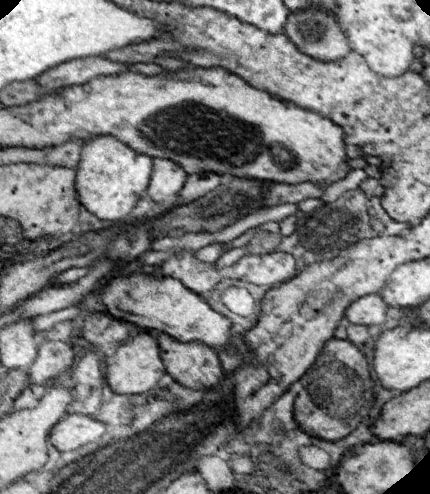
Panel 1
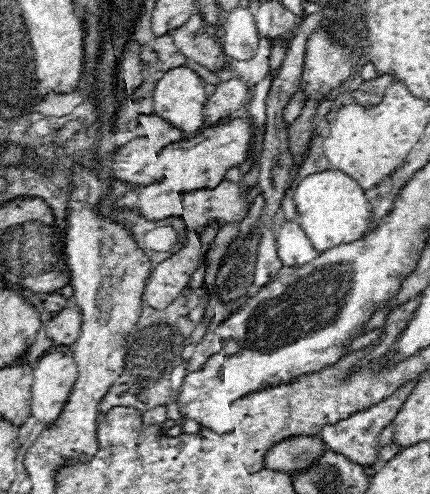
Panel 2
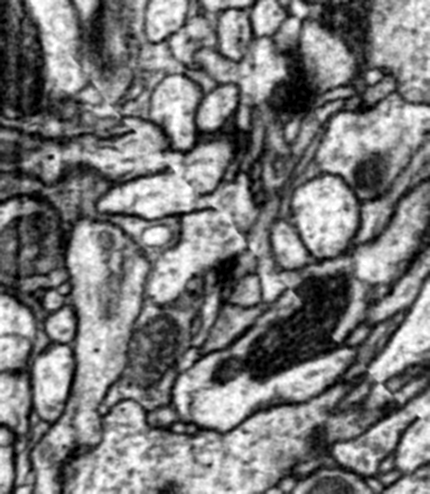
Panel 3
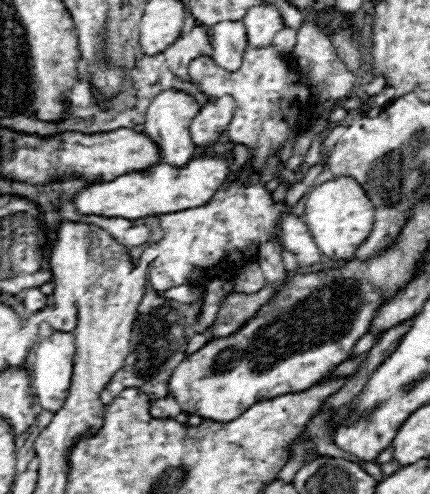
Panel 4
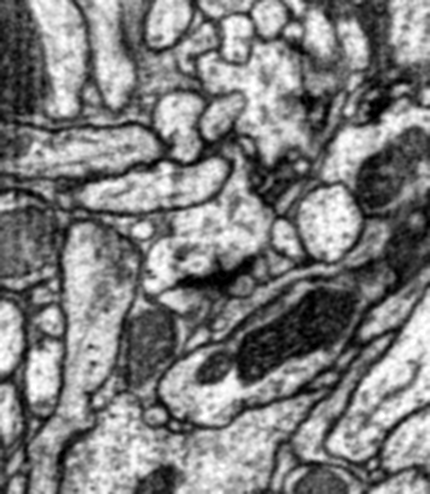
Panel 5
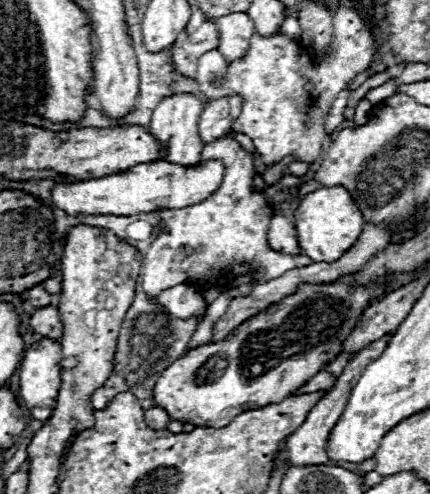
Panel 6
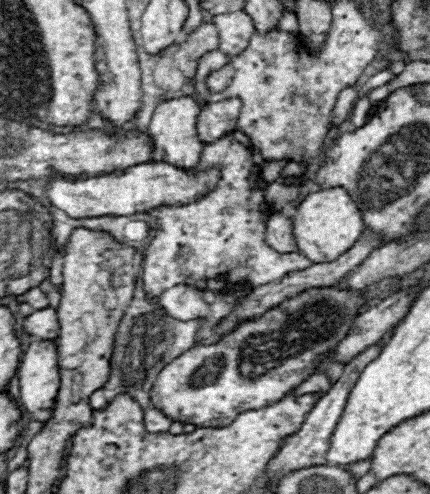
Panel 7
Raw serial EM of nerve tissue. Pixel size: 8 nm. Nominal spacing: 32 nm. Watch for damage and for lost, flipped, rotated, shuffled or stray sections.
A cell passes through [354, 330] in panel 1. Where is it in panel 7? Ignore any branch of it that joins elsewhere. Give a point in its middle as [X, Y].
[36, 298]

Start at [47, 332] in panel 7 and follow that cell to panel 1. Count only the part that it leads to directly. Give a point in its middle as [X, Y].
[371, 308]

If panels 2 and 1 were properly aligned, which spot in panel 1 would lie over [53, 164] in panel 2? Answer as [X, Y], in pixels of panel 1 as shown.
[261, 431]

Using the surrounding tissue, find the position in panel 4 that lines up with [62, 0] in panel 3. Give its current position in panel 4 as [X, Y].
[59, 11]

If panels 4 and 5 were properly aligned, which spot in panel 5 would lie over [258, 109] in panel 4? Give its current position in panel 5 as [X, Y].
[267, 104]

